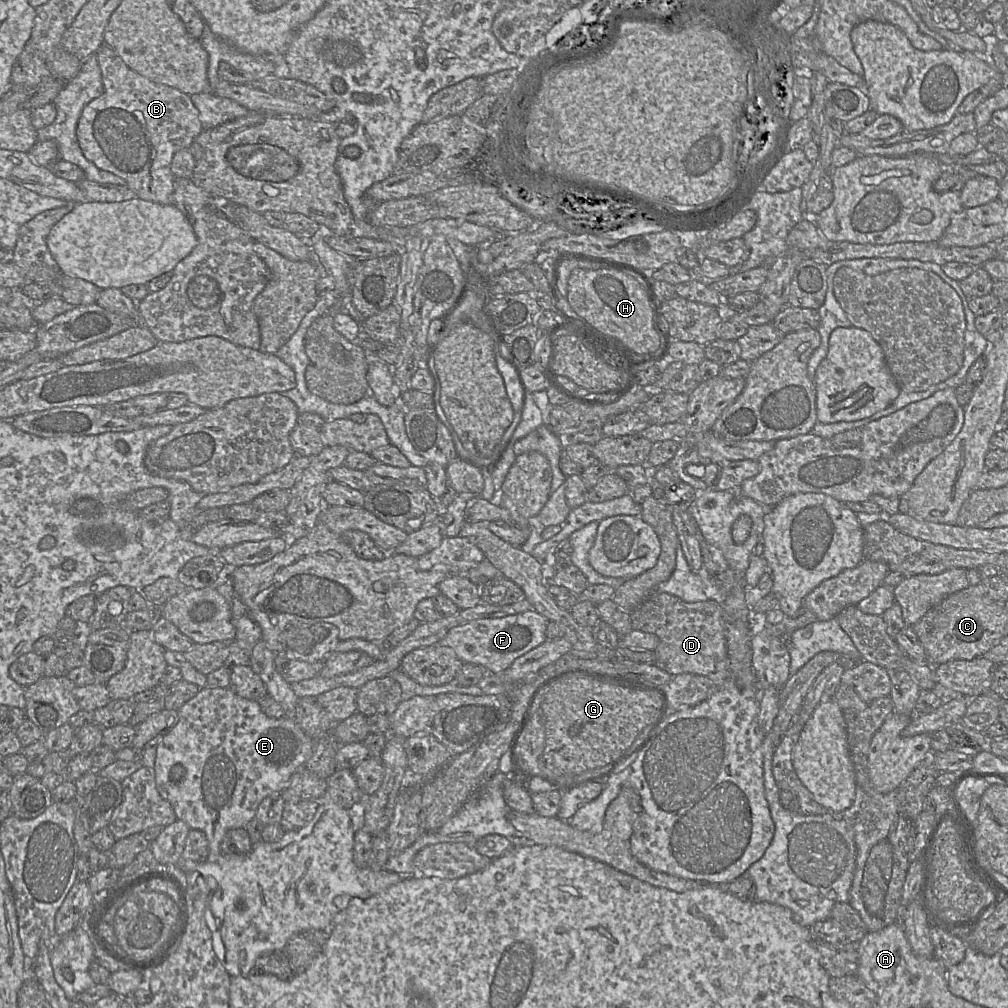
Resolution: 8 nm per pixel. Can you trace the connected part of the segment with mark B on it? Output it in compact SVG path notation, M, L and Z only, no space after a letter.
M102 44L95 54L104 91L84 107L78 121L76 135L84 156L98 168L123 178L138 198L162 205L173 204L176 178L172 174L171 163L173 156L178 151L189 148L203 131L198 109L188 94L140 75L129 68L106 44Z

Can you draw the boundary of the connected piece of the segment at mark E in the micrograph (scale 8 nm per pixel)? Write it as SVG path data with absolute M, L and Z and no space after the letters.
M230 687L201 688L193 698L178 709L178 716L175 726L156 745L154 763L156 787L161 797L171 803L177 819L186 822L191 829L198 829L205 833L209 843L206 859L208 861L216 861L222 854L221 843L225 834L230 829L245 827L250 820L256 817L257 808L263 799L271 794L280 794L287 787L295 773L304 767L307 760L311 757L315 740L302 730L294 718L288 716L270 718L263 713L259 702L237 695Z

